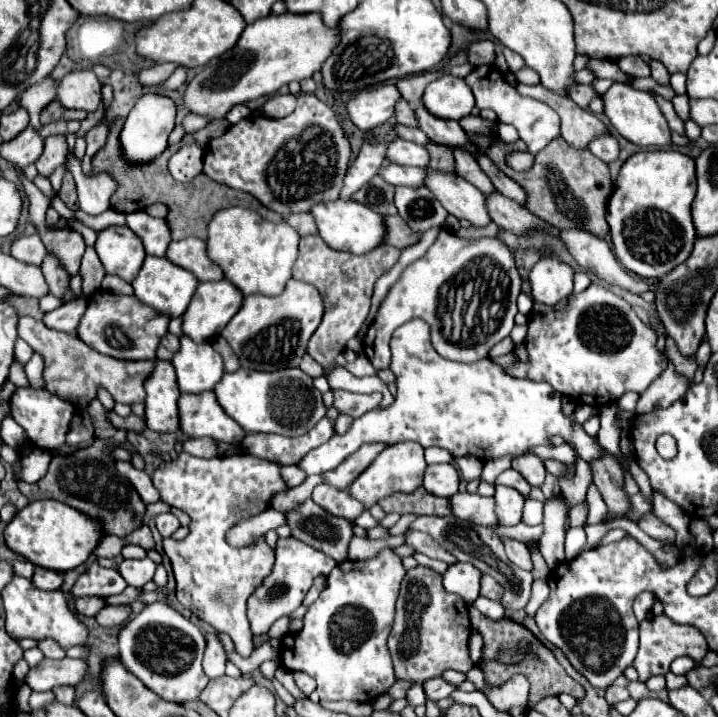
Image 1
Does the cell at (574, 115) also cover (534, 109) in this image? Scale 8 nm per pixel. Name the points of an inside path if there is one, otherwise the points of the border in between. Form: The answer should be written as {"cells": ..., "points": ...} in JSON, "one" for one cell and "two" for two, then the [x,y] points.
{"cells":"two","points":[[515,86],[522,96],[540,100],[540,102],[544,102],[544,104],[547,104],[556,111],[561,120],[561,136]]}

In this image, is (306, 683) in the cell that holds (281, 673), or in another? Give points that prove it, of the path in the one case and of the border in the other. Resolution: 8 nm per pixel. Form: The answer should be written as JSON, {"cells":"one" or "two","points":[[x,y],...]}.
{"cells":"two","points":[[293,673],[294,680],[296,680],[298,688],[300,688],[300,690],[307,697]]}

